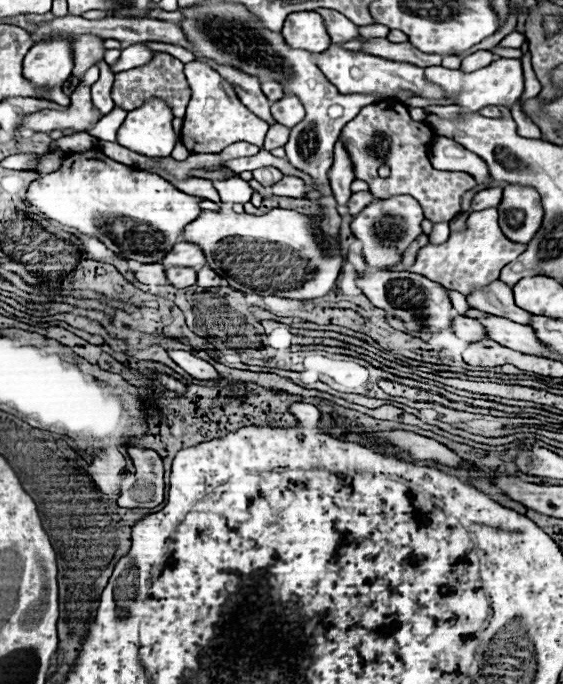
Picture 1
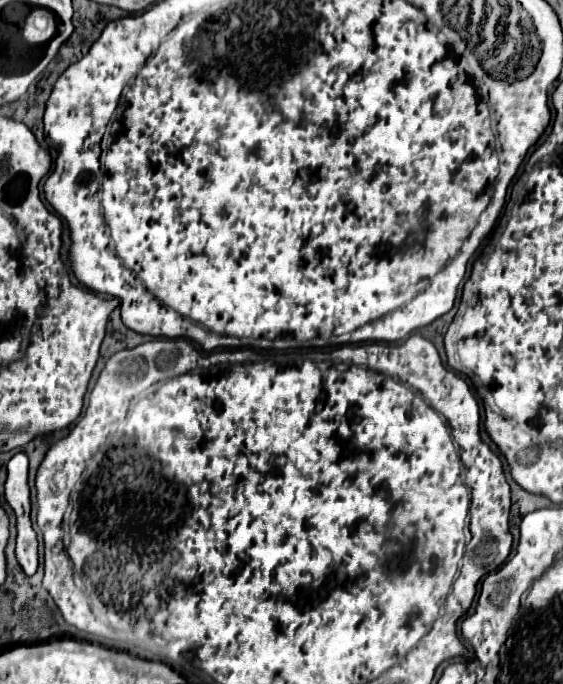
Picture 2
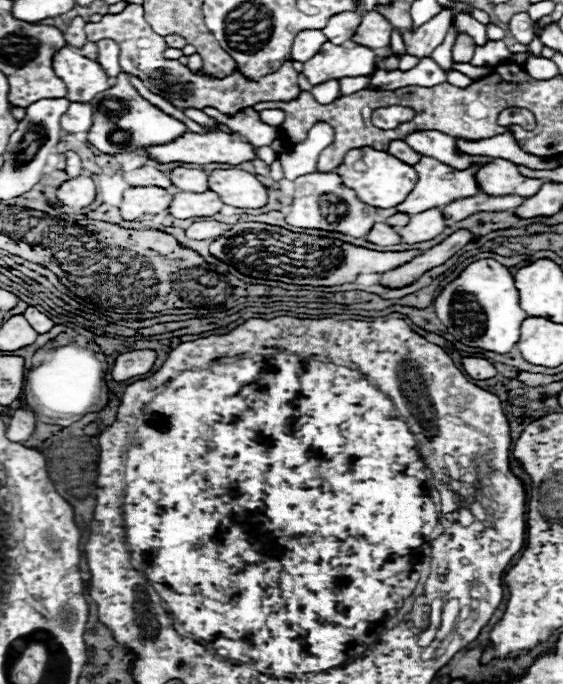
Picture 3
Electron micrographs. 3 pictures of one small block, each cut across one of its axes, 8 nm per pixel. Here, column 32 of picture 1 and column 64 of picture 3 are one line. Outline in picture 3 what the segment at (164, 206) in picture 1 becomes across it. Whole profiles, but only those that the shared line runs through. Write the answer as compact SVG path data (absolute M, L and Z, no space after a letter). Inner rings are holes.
M76 176L60 184L60 188L56 190L56 196L62 202L62 206L70 208L70 212L80 214L80 210L84 210L94 202L96 186L90 176Z

